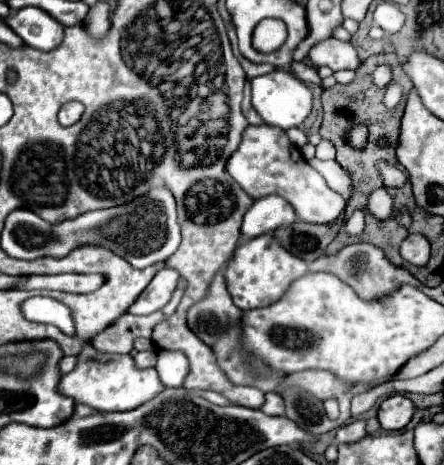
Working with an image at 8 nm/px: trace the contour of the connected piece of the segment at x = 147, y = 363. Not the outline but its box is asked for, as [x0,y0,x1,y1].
[134,351,156,369]

